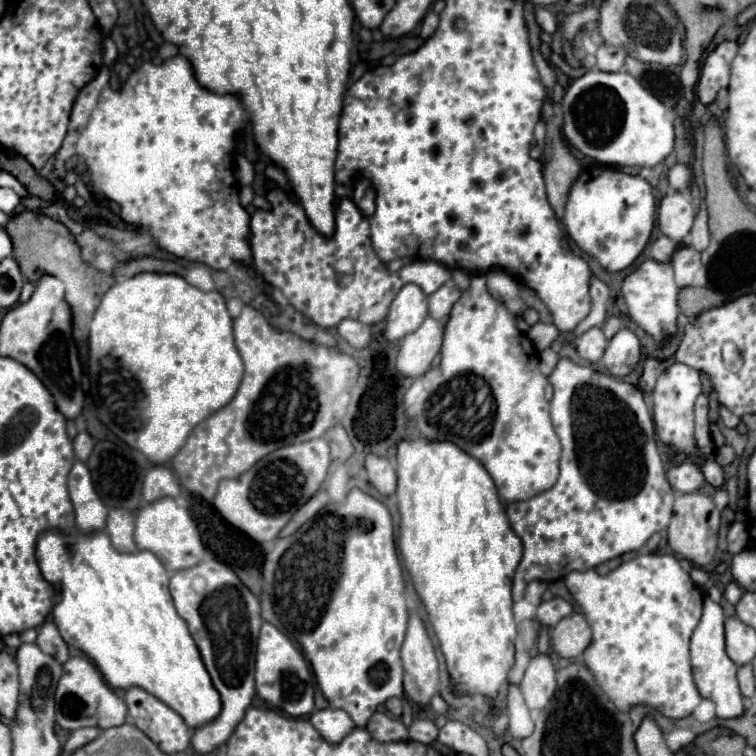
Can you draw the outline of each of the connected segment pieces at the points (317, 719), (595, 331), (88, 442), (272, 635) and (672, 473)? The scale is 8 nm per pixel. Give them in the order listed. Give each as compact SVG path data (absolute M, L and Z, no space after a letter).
M324 708L324 710L316 710L310 716L310 724L322 734L322 738L330 744L338 744L352 728L354 722L348 716L348 712L344 710L336 710L336 708Z
M590 328L590 330L584 332L582 336L574 338L572 344L574 344L574 348L578 350L578 354L580 354L584 360L588 360L588 362L594 364L594 362L598 362L598 360L602 358L608 340L604 338L604 334L602 334L600 328Z
M84 430L78 432L78 436L74 438L74 454L76 454L76 458L86 462L90 452L92 452L92 448L94 448L94 438Z
M264 622L256 654L256 692L274 708L290 716L308 716L314 710L314 682L304 654L272 624Z
M686 460L680 466L670 466L668 480L676 492L694 492L706 484L700 468L692 460Z

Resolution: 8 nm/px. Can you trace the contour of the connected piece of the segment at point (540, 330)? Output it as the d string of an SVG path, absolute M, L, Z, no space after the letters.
M538 322L538 324L534 324L528 330L528 338L532 340L532 344L536 346L538 352L546 350L554 342L556 336L558 336L558 330L556 330L554 324L542 324L542 322Z

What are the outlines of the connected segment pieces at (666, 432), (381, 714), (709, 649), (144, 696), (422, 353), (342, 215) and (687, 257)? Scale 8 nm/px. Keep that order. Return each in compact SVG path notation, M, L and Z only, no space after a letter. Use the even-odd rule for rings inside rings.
M688 368L688 374L662 374L656 380L656 388L652 394L654 400L654 424L656 434L664 444L674 446L686 454L696 450L694 444L694 402L702 392L700 374L694 368Z
M378 710L376 714L372 714L372 718L366 724L366 730L378 742L398 742L398 740L406 740L408 738L406 726L398 718L390 716L384 710Z
M708 596L704 598L704 612L700 624L696 626L690 640L690 656L692 656L694 682L700 690L700 696L716 702L716 716L718 718L740 716L744 712L744 706L742 706L742 694L738 690L738 680L736 680L738 666L728 658L724 650L724 612L722 606L712 602Z
M132 686L126 690L124 700L128 704L128 724L140 728L162 752L174 754L190 746L190 728L178 712L160 702L146 690Z
M428 316L416 332L408 334L402 340L396 358L396 368L400 370L402 376L416 378L430 368L432 360L440 352L440 346L442 346L442 324L436 318Z
M270 190L266 194L266 200L272 204L272 208L270 210L256 210L250 218L250 238L248 238L248 244L252 250L250 264L246 266L246 264L236 262L236 266L242 268L250 278L260 276L264 280L264 284L278 288L298 312L302 312L304 316L308 316L314 324L318 324L322 328L334 328L344 318L352 318L352 320L358 320L362 324L378 324L388 316L388 308L404 284L408 284L408 282L420 284L426 294L432 294L444 282L448 282L452 278L450 268L432 266L432 262L430 264L428 262L414 262L414 264L404 266L398 272L390 272L388 266L384 262L380 262L376 252L372 250L368 218L364 218L364 214L350 198L342 198L338 208L336 208L336 228L334 228L332 236L324 236L324 234L316 232L310 226L302 206L295 204L288 198L284 194L284 190ZM344 260L348 260L350 266L342 266Z
M682 244L674 256L672 256L672 266L674 266L674 276L676 276L676 284L680 288L690 286L694 280L694 274L702 268L702 260L700 260L700 252L692 246Z

